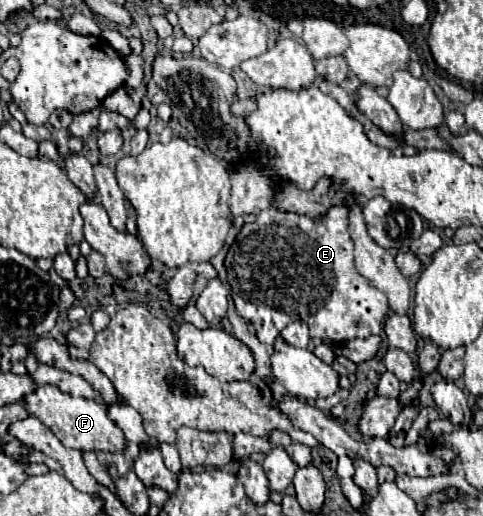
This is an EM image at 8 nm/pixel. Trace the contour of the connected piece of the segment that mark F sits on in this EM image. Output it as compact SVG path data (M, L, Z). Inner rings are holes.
M40 385L34 393L24 397L26 409L38 417L66 447L72 449L92 449L92 451L110 451L120 453L126 451L126 437L110 417L106 417L106 409L102 409L102 401L82 399L62 393L54 385Z

